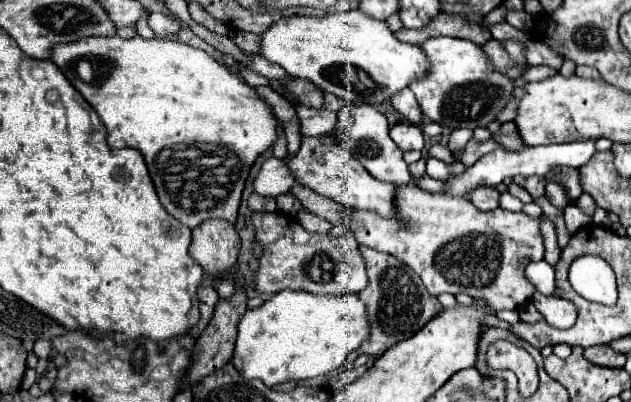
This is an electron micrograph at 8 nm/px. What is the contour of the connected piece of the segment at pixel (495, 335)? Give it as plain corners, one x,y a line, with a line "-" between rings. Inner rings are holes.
490,327
488,331
484,331
484,333
482,333
482,343
480,343
482,351
484,351
484,347
488,347
488,345
492,345
492,343
500,341
500,339
514,341
516,337
514,337
510,331
506,331
506,329
494,329
494,327

